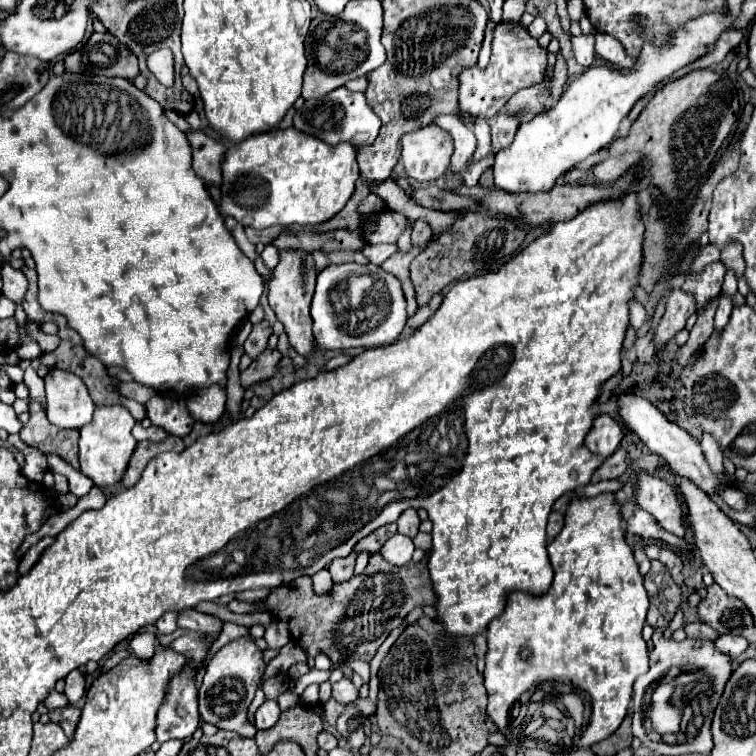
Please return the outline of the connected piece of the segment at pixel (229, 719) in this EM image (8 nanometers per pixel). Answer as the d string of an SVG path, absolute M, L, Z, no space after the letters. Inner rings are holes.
M242 636L238 640L222 646L208 662L206 674L200 686L200 716L204 722L214 724L220 730L238 732L240 736L254 738L256 728L248 722L248 708L254 700L254 694L264 676L264 656L262 650L254 644L252 636Z

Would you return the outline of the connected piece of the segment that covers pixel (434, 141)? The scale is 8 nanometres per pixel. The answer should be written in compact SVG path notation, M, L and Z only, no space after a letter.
M436 124L418 128L402 138L402 160L406 174L416 182L432 182L448 172L454 152L452 136Z

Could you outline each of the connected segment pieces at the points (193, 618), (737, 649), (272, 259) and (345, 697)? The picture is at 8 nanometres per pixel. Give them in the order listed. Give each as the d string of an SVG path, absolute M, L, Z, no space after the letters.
M182 610L178 614L178 628L184 630L202 630L202 632L210 632L210 634L218 634L220 628L220 620L208 614L200 614L196 610Z
M724 634L724 636L720 636L720 638L714 642L714 646L716 646L720 652L724 652L724 654L736 658L736 656L740 656L750 644L748 644L748 640L742 638L742 636Z
M268 244L268 246L262 250L260 258L264 260L266 268L270 268L270 270L272 270L272 268L278 264L278 248L274 248L272 244Z
M342 678L340 682L336 682L332 686L332 696L340 704L350 704L350 702L356 702L358 700L358 688L348 678Z

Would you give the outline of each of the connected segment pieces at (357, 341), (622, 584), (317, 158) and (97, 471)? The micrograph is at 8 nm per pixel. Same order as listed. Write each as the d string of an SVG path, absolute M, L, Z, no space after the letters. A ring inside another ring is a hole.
M338 264L324 268L318 274L310 312L314 320L314 352L392 344L408 320L402 282L376 264Z
M604 492L604 494L598 494L596 498L572 498L570 504L568 504L568 510L564 514L566 522L564 522L564 528L562 532L548 544L548 556L550 556L550 562L552 562L552 568L554 568L554 582L552 582L552 588L548 588L548 592L544 592L542 596L532 596L532 594L526 594L526 592L510 592L508 598L506 598L506 608L500 616L496 616L488 628L486 628L486 638L488 638L488 652L486 652L486 668L484 668L484 686L488 690L488 716L490 720L498 726L498 730L512 742L512 744L518 744L522 746L526 740L526 736L522 736L520 732L516 732L516 726L514 726L514 714L512 714L512 708L514 704L518 702L518 698L526 692L526 690L532 690L536 684L540 682L554 682L554 680L560 680L560 682L568 682L572 684L574 688L578 688L582 694L586 694L586 698L590 700L588 708L586 708L586 716L584 716L584 726L580 728L580 748L590 748L592 744L596 742L602 742L604 738L608 738L610 734L614 734L622 722L622 718L626 716L626 710L628 710L628 704L630 704L630 698L632 698L632 686L634 686L634 680L648 672L648 650L646 650L646 642L642 638L642 626L644 626L644 620L646 620L646 612L648 612L648 606L650 606L650 600L648 600L648 594L644 590L644 582L642 582L642 576L638 572L638 564L634 560L634 554L632 554L632 548L626 544L626 532L622 528L622 514L620 514L620 504L616 502L614 494L612 492ZM522 648L532 648L530 652L530 658L522 658L520 652Z
M296 128L258 132L230 146L224 154L220 216L232 216L242 226L256 230L276 224L322 224L346 206L358 174L352 144L330 146Z
M112 404L112 406L102 406L96 408L94 418L90 424L84 424L80 430L80 472L88 476L96 486L106 486L114 488L120 484L122 474L128 466L128 460L136 448L136 440L132 438L132 428L136 420L128 412L126 406L122 404Z

